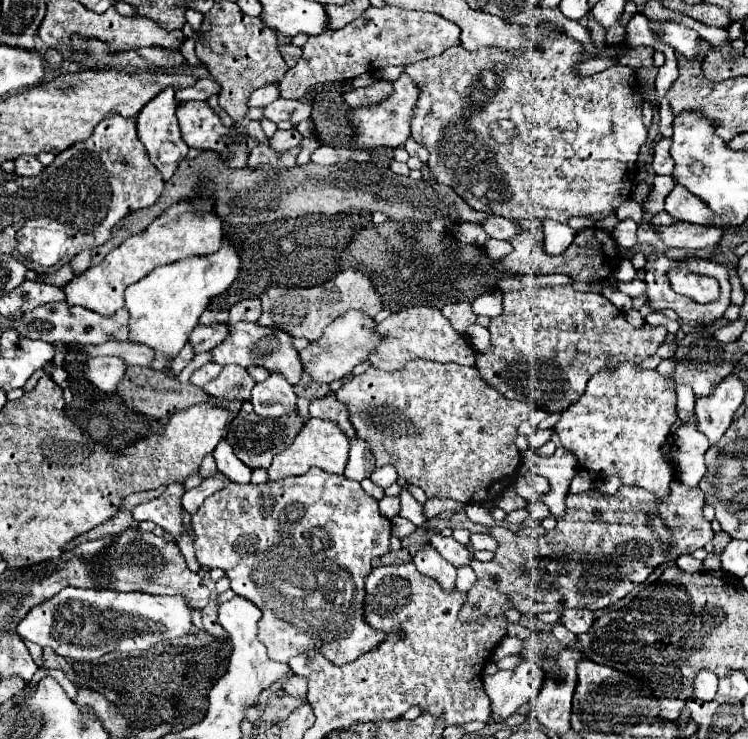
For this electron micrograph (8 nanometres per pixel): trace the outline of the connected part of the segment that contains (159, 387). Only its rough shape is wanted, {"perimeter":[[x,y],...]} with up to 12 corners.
{"perimeter":[[127,367],[115,393],[131,411],[167,419],[209,401],[193,383]]}

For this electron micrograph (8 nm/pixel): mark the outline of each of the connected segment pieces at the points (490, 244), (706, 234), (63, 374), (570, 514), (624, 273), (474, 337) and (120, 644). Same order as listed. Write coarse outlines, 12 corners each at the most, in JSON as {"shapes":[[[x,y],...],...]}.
{"shapes":[[[487,239],[485,251],[493,261],[511,253],[511,243]],[[675,221],[657,227],[673,247],[711,247],[721,241],[717,227]],[[51,367],[51,377],[59,387],[69,387],[69,375],[63,367]],[[703,491],[567,495],[541,537],[491,527],[463,623],[607,609],[715,535]],[[629,259],[619,260],[614,274],[617,281],[631,282],[637,271]],[[475,323],[467,335],[479,353],[491,349],[489,331]],[[65,587],[17,625],[71,661],[189,635],[181,595]]]}

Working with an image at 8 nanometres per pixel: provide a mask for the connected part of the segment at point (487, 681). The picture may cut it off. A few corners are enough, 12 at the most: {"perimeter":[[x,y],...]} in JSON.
{"perimeter":[[543,655],[483,677],[493,721],[535,699],[545,677]]}

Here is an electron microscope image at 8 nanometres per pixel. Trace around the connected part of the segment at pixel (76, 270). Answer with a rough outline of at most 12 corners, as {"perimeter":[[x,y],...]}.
{"perimeter":[[81,251],[69,261],[73,275],[85,271],[91,251]]}

